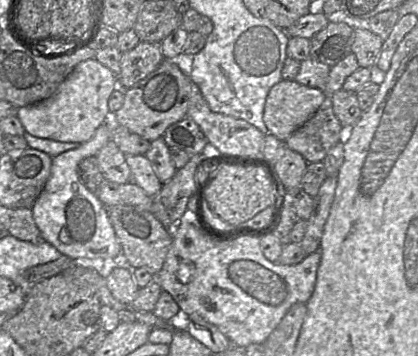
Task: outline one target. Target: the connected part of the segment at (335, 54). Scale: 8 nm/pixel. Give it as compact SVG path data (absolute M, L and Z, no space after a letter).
M328 23L311 39L310 59L332 67L352 53L354 28L346 23Z

